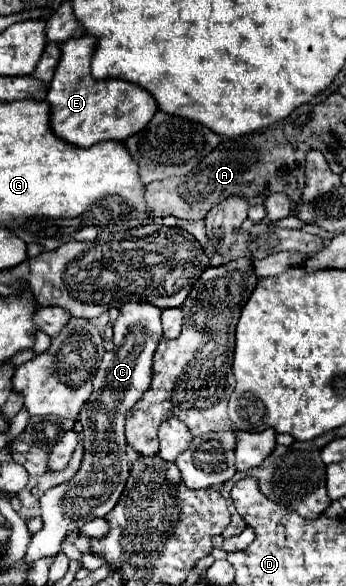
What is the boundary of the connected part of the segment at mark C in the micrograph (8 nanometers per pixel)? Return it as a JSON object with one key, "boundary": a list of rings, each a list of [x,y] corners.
{"boundary":[[[126,302],[120,308],[120,316],[114,322],[114,352],[104,354],[98,374],[94,378],[94,390],[90,394],[90,408],[80,412],[78,422],[82,424],[82,444],[84,458],[78,472],[64,484],[46,490],[40,496],[42,520],[44,526],[36,534],[32,534],[24,564],[32,564],[44,556],[56,556],[60,552],[60,544],[70,530],[84,526],[94,518],[106,516],[114,502],[118,502],[126,478],[128,478],[128,460],[126,460],[126,436],[124,422],[126,412],[142,398],[142,394],[150,388],[152,382],[152,356],[162,338],[160,326],[160,308],[154,304],[142,302]]]}

